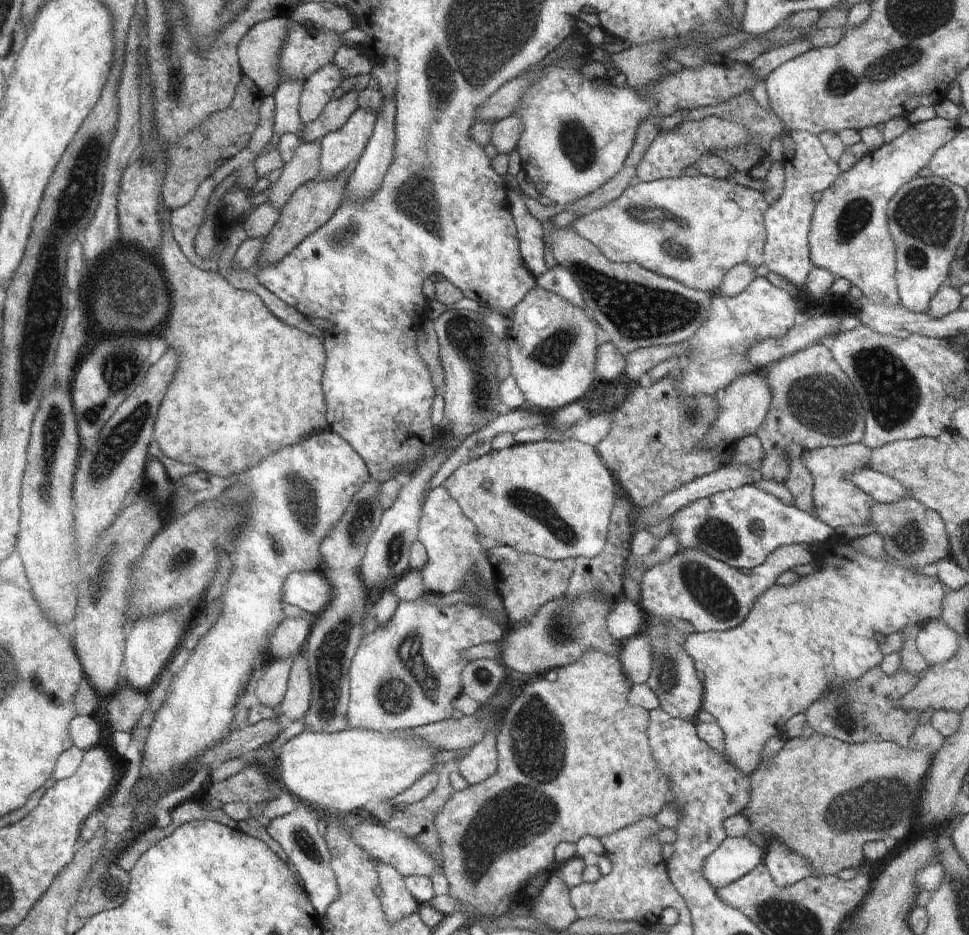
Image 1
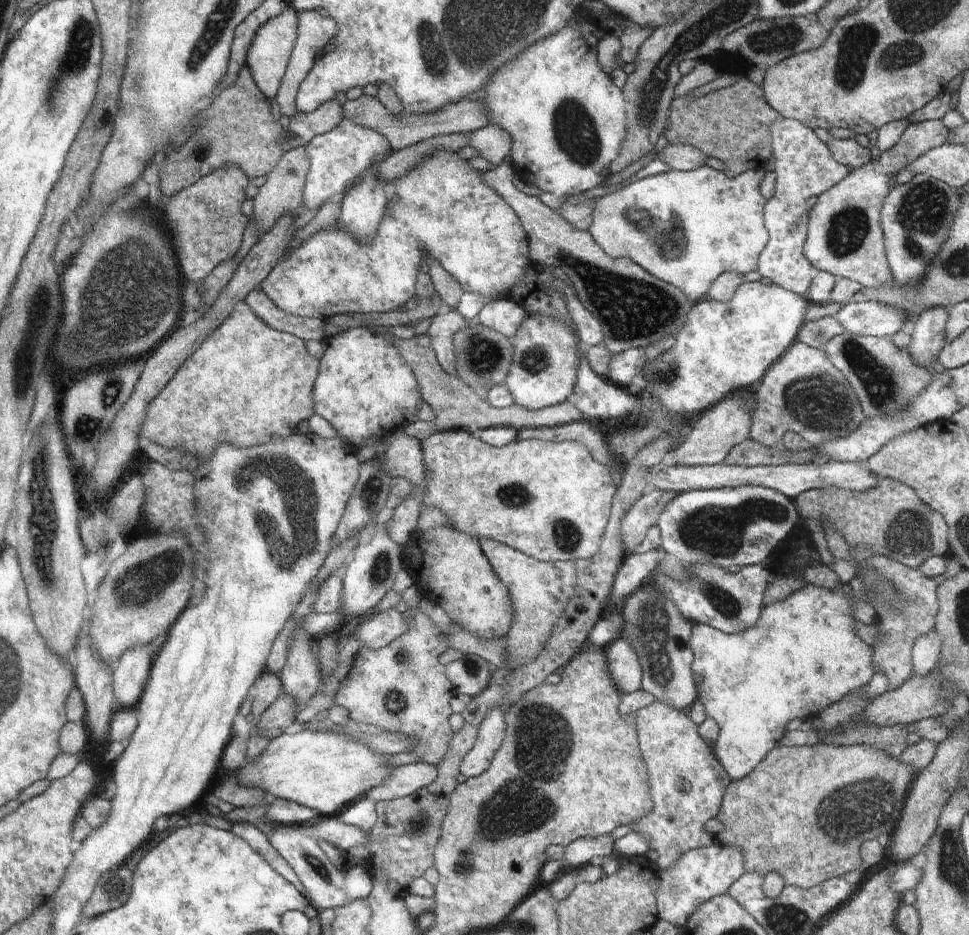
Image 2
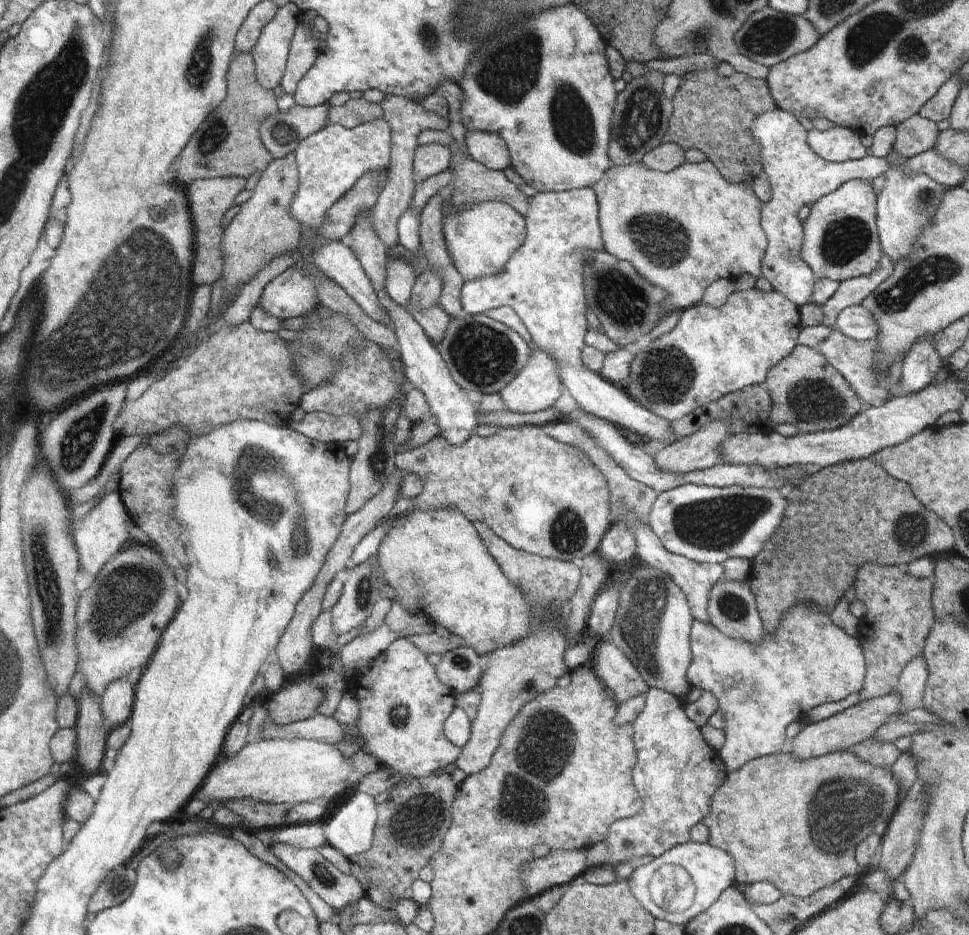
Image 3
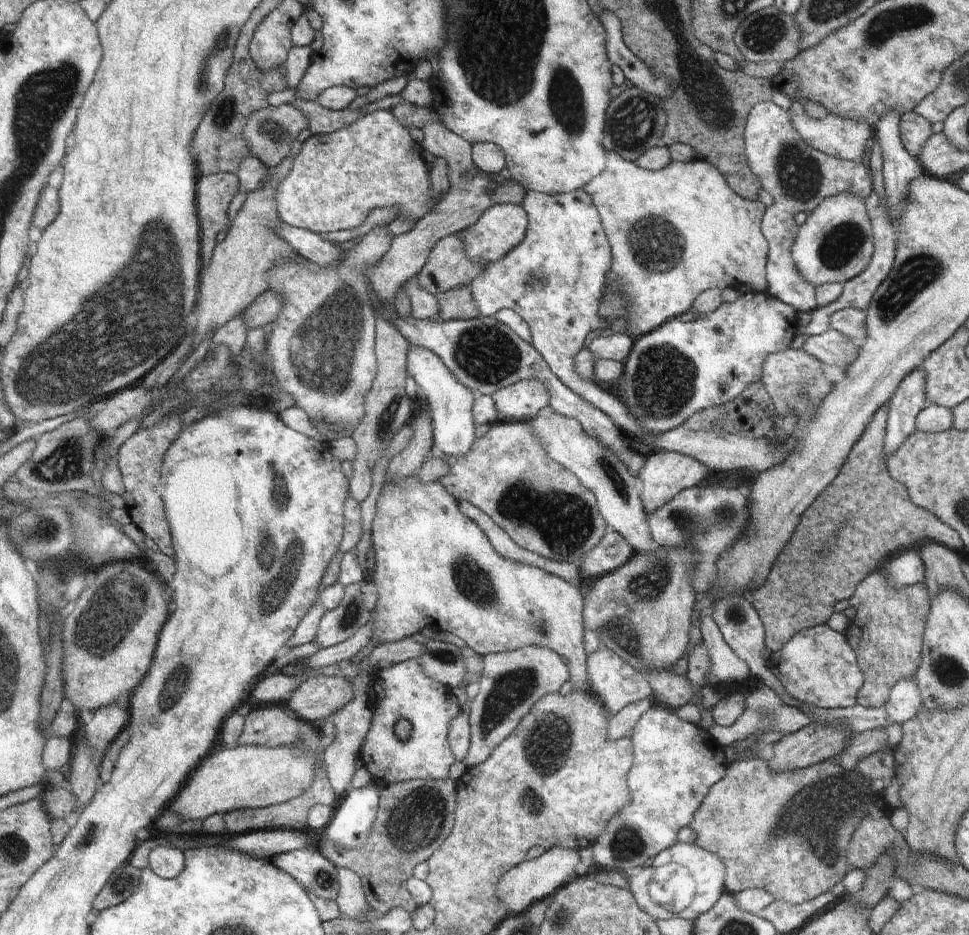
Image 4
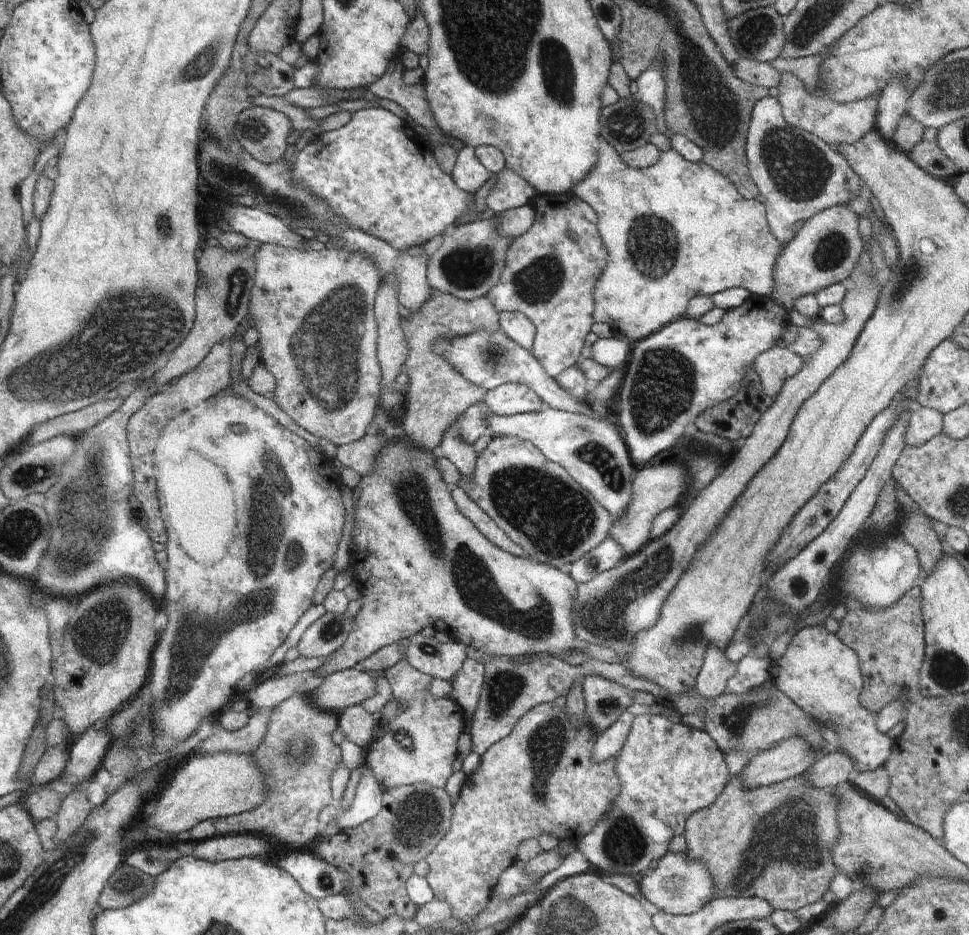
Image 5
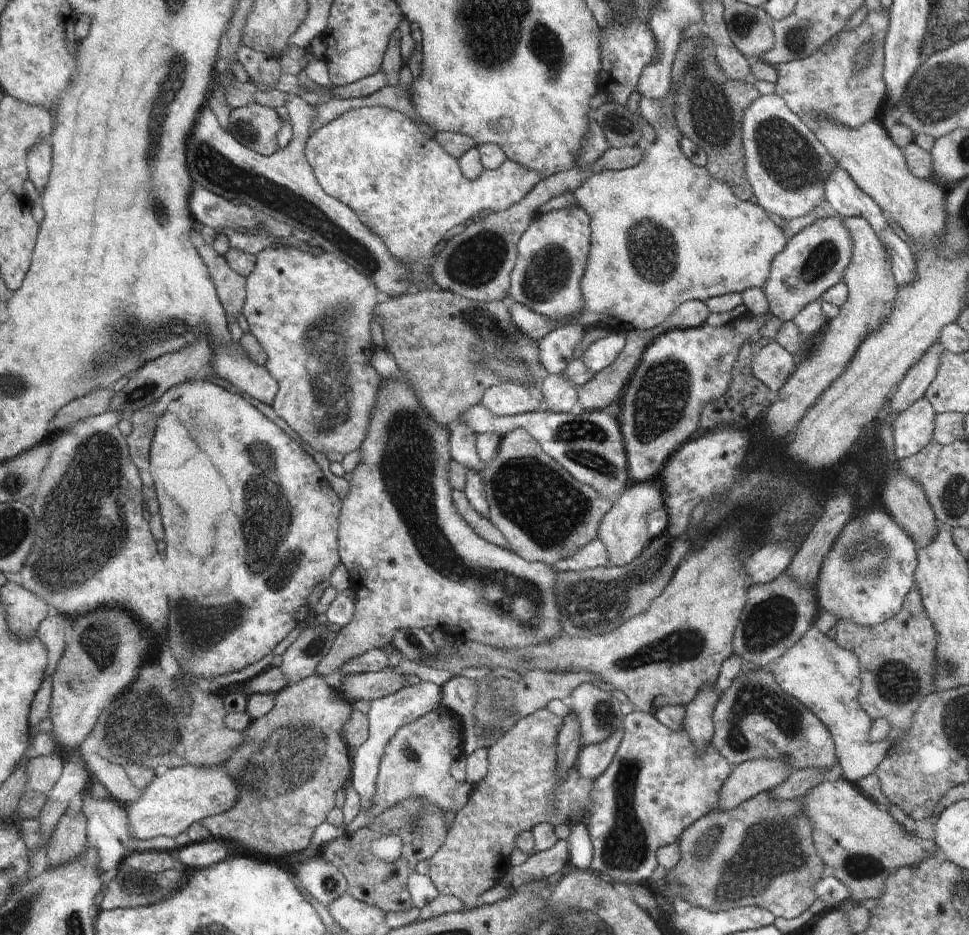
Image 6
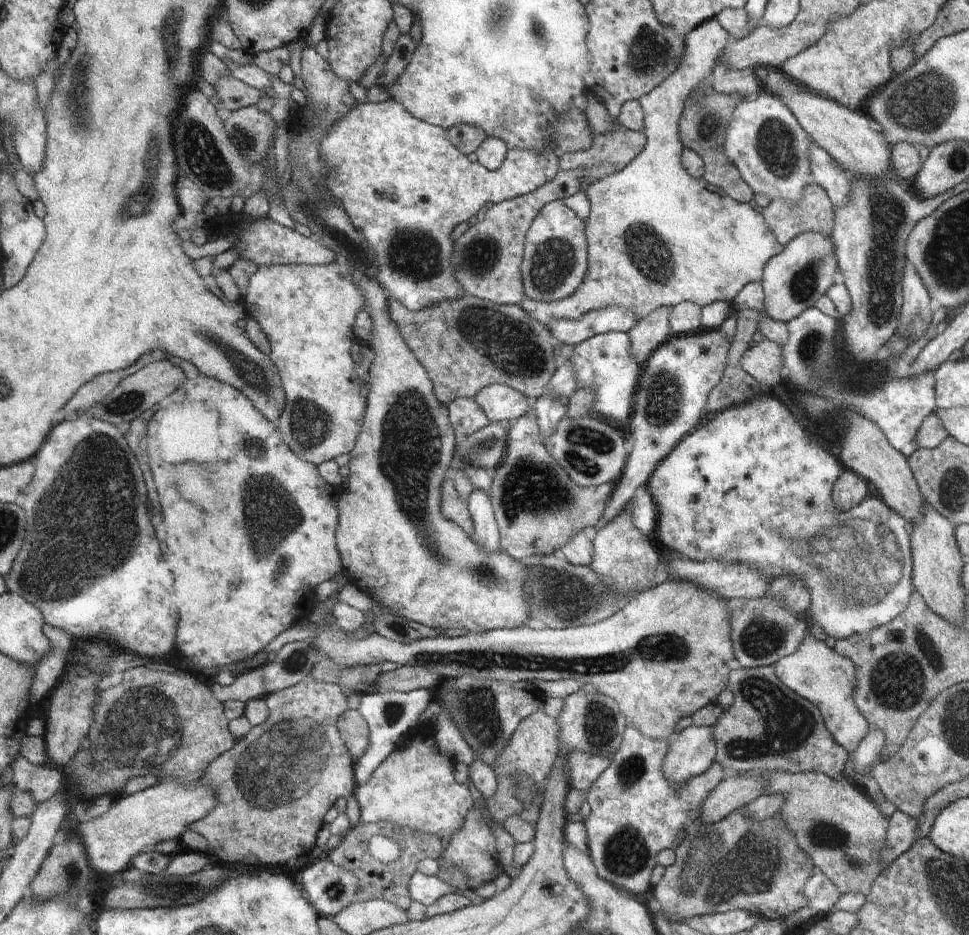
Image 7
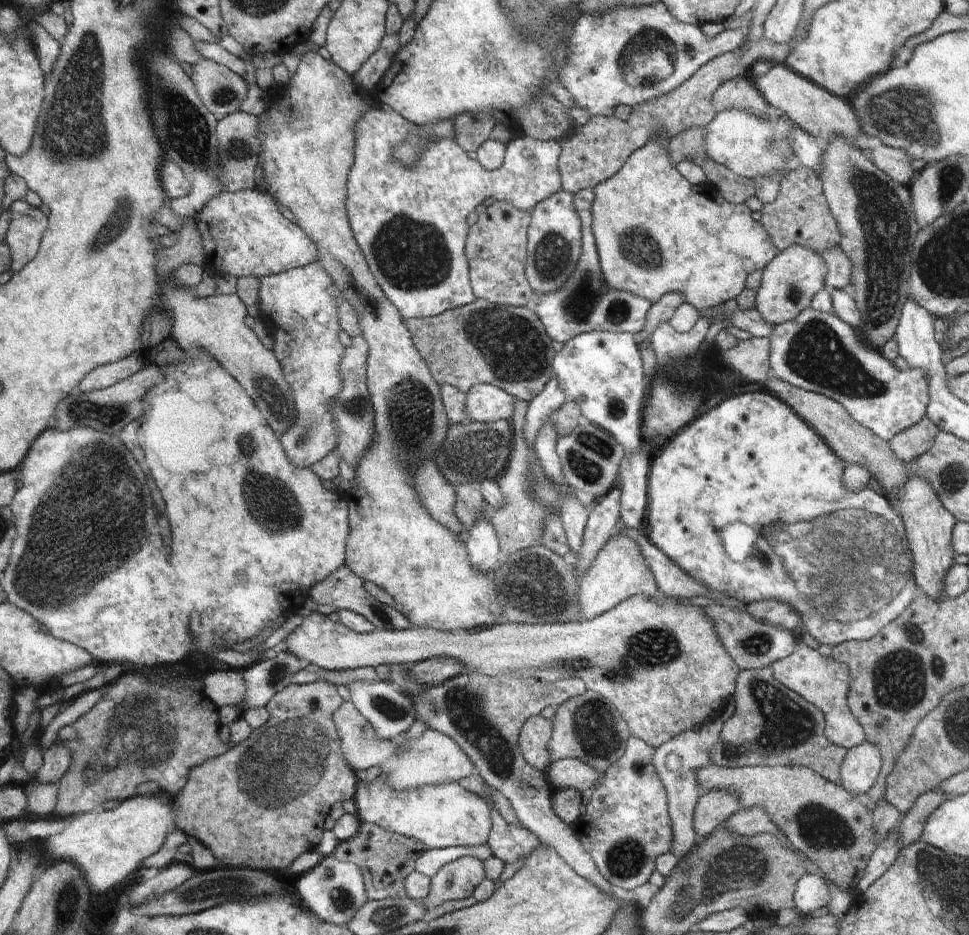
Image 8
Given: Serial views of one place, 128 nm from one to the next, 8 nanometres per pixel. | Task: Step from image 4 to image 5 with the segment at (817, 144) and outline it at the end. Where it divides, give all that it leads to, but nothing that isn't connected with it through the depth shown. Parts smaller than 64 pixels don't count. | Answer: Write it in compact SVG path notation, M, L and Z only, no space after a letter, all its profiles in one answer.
M784 72L784 74L781 74L781 78L782 80L780 80L780 84L777 86L779 94L777 99L782 105L786 124L814 134L816 138L820 138L828 146L837 150L840 148L840 144L854 144L854 142L858 142L874 128L879 94L868 96L864 100L849 102L848 104L838 104L838 102L832 102L832 99L826 96L826 88L824 88L822 82L820 82L820 86L817 86L816 92L810 94L804 88L802 80L797 79L794 74Z

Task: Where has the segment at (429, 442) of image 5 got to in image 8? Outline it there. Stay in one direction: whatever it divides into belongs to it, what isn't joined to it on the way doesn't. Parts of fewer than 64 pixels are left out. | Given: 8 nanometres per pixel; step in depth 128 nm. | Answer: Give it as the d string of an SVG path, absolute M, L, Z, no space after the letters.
M477 299L471 304L445 311L434 317L404 319L406 329L411 335L413 346L426 362L430 375L437 384L451 385L462 393L468 393L479 383L493 385L516 400L530 401L535 398L554 377L552 361L555 351L552 339L545 332L540 320L527 307L502 307L492 305L486 300Z

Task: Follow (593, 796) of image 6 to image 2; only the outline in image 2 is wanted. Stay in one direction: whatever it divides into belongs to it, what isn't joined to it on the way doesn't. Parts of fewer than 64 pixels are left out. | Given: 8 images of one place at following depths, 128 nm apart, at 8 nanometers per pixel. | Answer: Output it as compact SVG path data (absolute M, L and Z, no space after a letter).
M655 698L652 704L636 713L636 732L648 770L654 810L629 825L632 832L648 838L648 846L659 856L659 868L670 870L682 854L719 843L716 836L706 830L706 822L718 816L731 778L713 749L698 734L697 724L683 710Z

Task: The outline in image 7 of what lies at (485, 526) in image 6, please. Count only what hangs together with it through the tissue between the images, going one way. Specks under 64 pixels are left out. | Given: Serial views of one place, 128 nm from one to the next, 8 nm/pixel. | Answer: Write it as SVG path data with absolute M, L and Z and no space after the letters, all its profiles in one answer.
M445 479L441 483L441 502L439 505L441 514L447 520L450 520L455 526L458 526L467 538L474 537L474 530L467 504L460 500L456 493L453 483Z

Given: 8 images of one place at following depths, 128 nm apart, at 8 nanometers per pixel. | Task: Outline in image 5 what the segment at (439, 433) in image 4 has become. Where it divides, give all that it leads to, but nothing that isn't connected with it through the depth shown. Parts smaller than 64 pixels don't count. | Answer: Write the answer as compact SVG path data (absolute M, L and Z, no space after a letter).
M456 422L442 434L442 440L434 451L434 456L449 458L450 462L453 462L461 472L461 476L468 476L468 480L474 476L477 454L472 448L472 444L466 444L460 438L460 434L456 430Z

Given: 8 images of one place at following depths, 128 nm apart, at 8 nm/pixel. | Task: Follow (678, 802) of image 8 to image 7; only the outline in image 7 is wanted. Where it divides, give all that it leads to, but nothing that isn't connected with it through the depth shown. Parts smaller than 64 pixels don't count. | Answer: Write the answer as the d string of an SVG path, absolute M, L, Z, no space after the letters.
M689 727L668 742L661 772L670 787L680 789L692 778L709 770L715 762L717 751L711 727Z

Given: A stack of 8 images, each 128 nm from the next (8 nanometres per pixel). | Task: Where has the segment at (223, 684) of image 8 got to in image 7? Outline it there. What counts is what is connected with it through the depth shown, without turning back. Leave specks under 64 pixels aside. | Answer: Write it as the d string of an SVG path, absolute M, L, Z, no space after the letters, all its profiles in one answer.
M260 667L244 674L236 674L235 678L234 684L230 686L208 683L209 690L220 703L223 704L228 700L248 703L266 694Z

